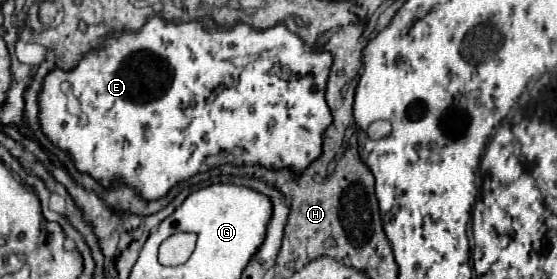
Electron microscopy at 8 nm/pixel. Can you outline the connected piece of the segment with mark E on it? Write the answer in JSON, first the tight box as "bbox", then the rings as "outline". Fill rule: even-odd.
{"bbox":[39,16,331,200],"outline":[[[153,16],[139,32],[113,32],[107,38],[107,44],[99,50],[89,52],[83,56],[79,66],[71,72],[55,70],[47,74],[45,86],[39,96],[39,120],[43,132],[49,136],[49,140],[59,146],[61,150],[69,152],[73,156],[73,162],[79,172],[87,172],[93,178],[97,178],[103,186],[109,186],[113,178],[121,178],[131,188],[139,190],[145,200],[157,200],[165,196],[171,186],[175,186],[181,180],[187,180],[189,176],[197,172],[207,172],[215,166],[221,166],[225,162],[235,164],[261,164],[265,168],[293,168],[293,172],[303,172],[315,158],[321,156],[323,146],[323,130],[331,124],[331,112],[325,102],[325,86],[331,66],[331,54],[329,52],[317,52],[317,50],[305,50],[305,44],[299,36],[289,32],[283,24],[277,24],[269,30],[257,32],[247,24],[237,24],[233,30],[219,30],[211,18],[205,18],[203,22],[189,22],[189,24],[165,24],[161,16]],[[69,94],[79,100],[79,110],[69,112]]]}

